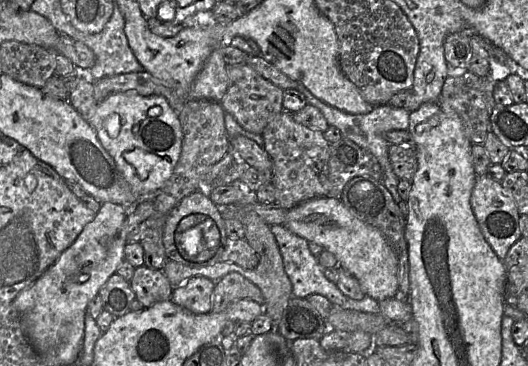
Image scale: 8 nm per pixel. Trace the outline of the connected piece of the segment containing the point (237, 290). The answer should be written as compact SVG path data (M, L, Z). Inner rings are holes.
M228 273L215 282L211 312L222 312L229 305L241 299L251 299L262 306L265 302L261 290L239 273Z

